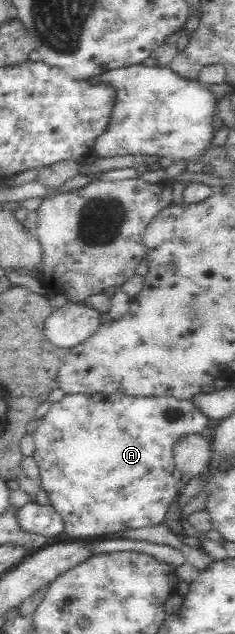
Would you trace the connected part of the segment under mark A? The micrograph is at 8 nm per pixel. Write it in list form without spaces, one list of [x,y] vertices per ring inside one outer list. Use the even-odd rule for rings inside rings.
[[[67,393],[63,400],[52,404],[32,434],[36,447],[33,458],[40,469],[40,488],[63,515],[64,532],[74,539],[86,539],[161,523],[179,488],[172,476],[175,470],[173,444],[185,434],[201,434],[211,423],[193,401],[171,396]]]

